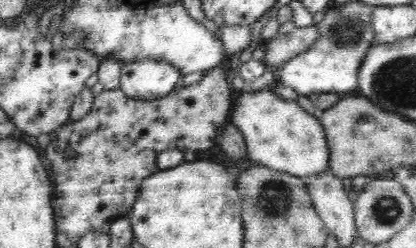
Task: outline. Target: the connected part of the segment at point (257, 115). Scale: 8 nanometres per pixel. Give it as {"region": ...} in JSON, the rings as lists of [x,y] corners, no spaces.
{"region":[[[244,90],[236,94],[234,111],[232,111],[230,121],[244,136],[247,145],[247,163],[263,165],[276,171],[298,176],[303,180],[314,174],[328,171],[329,149],[323,127],[315,116],[301,108],[297,101],[284,100],[272,90]]]}

